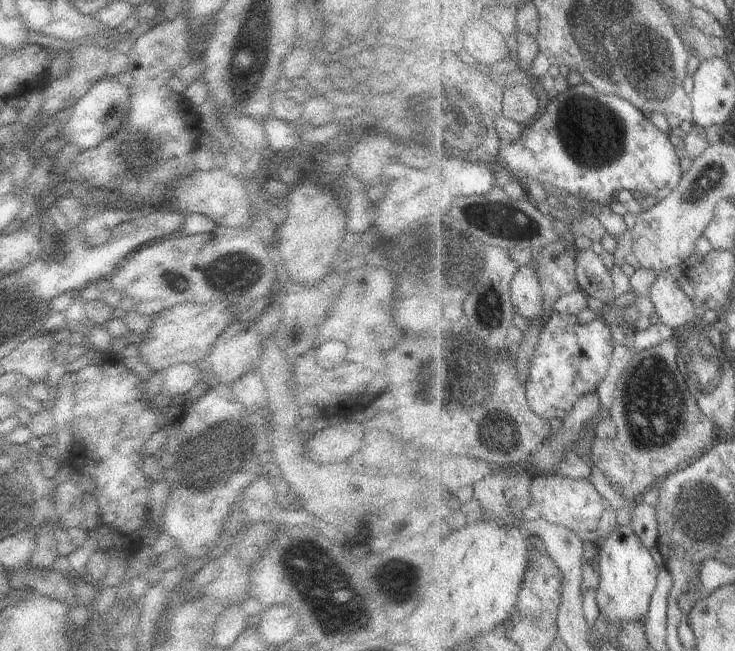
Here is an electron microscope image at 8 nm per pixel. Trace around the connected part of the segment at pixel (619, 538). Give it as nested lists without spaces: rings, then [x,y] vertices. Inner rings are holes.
[[[632,524],[619,526],[607,539],[597,546],[599,562],[598,571],[601,574],[601,583],[597,590],[597,602],[602,615],[607,615],[610,624],[616,624],[619,629],[624,628],[626,622],[644,622],[651,612],[652,599],[659,589],[659,566],[655,554],[648,548],[643,538],[636,534]]]

